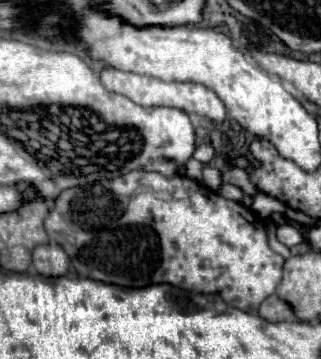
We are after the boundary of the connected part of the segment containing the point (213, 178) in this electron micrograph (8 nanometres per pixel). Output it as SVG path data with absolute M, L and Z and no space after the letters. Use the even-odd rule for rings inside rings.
M204 166L204 176L202 176L202 184L210 190L218 190L224 182L222 182L222 172L216 170L216 168L210 168L210 166Z

